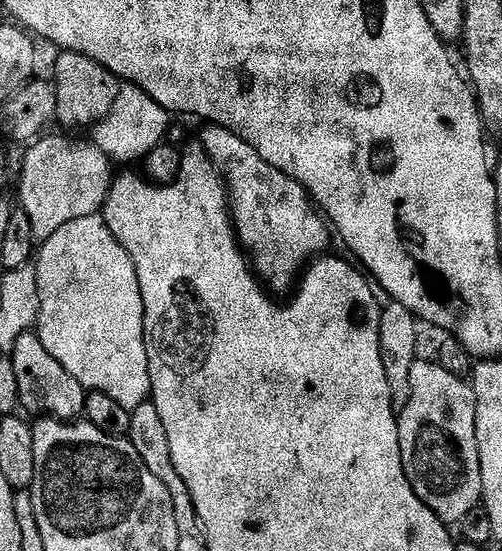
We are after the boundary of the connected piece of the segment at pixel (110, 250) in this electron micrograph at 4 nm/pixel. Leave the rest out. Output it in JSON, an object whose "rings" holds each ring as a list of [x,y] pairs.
{"rings":[[[101,214],[80,217],[80,221],[68,221],[68,225],[56,229],[52,237],[41,240],[36,251],[38,284],[40,285],[40,313],[36,334],[44,341],[44,349],[80,381],[87,392],[108,393],[112,401],[134,411],[151,398],[148,349],[144,329],[144,297],[140,293],[140,281],[136,277],[136,265],[132,257],[116,241],[112,229]]]}

